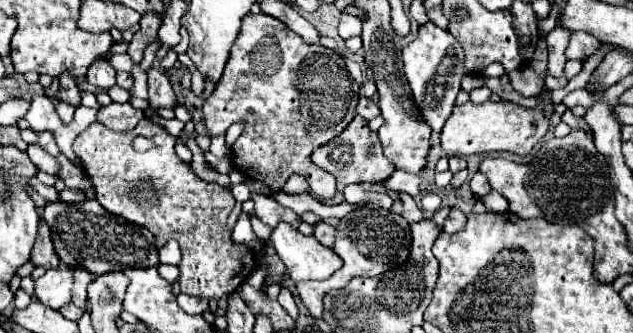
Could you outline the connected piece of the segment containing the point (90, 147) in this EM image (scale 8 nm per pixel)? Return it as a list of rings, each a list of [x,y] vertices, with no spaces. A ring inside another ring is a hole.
[[[142,119],[130,133],[116,133],[100,123],[92,123],[86,131],[74,139],[72,149],[82,159],[84,171],[96,189],[96,201],[126,221],[146,225],[154,233],[158,247],[168,239],[180,243],[182,261],[178,269],[182,293],[202,299],[220,299],[232,293],[252,273],[256,267],[254,252],[244,245],[234,245],[226,229],[226,217],[236,203],[234,197],[224,193],[220,185],[196,177],[190,165],[176,157],[176,139],[172,135],[148,119]],[[136,137],[152,139],[154,147],[138,153],[132,147]]]

